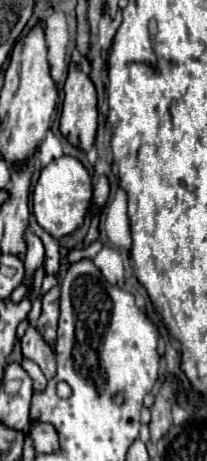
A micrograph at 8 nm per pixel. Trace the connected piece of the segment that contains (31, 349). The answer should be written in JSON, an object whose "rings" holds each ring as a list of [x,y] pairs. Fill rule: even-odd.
{"rings":[[[29,322],[27,332],[21,338],[21,350],[23,350],[23,356],[35,360],[41,366],[41,370],[43,370],[47,380],[51,380],[55,376],[55,372],[57,372],[55,354],[47,346],[47,342],[43,340],[43,336],[39,334],[39,330],[37,330],[37,326],[33,322]]]}

